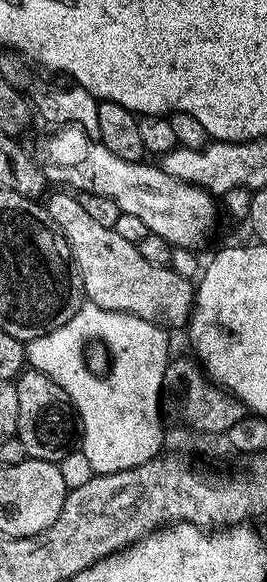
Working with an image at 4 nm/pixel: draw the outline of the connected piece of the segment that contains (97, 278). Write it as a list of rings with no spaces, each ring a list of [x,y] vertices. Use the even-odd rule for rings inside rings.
[[[55,191],[51,198],[48,196],[45,201],[45,208],[49,219],[65,235],[67,246],[71,248],[74,268],[77,270],[77,281],[83,284],[83,289],[87,292],[86,300],[97,307],[107,308],[109,311],[129,312],[141,319],[148,320],[149,323],[157,324],[166,331],[173,329],[182,330],[191,319],[191,309],[195,305],[195,285],[187,282],[175,267],[165,265],[154,265],[145,263],[145,258],[141,255],[138,244],[132,238],[119,235],[115,229],[101,227],[101,223],[96,223],[81,207],[78,196],[71,191]]]

